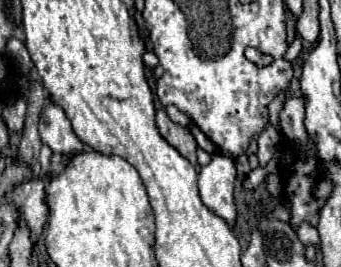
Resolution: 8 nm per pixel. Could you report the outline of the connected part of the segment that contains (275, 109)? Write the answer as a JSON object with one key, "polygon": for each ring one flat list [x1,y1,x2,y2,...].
{"polygon":[[279,93,279,95,271,101,271,105,269,105,269,123,273,123,275,127,277,127,277,123,279,123,279,113,281,113,281,109,283,109,283,103,285,103,285,93]]}

